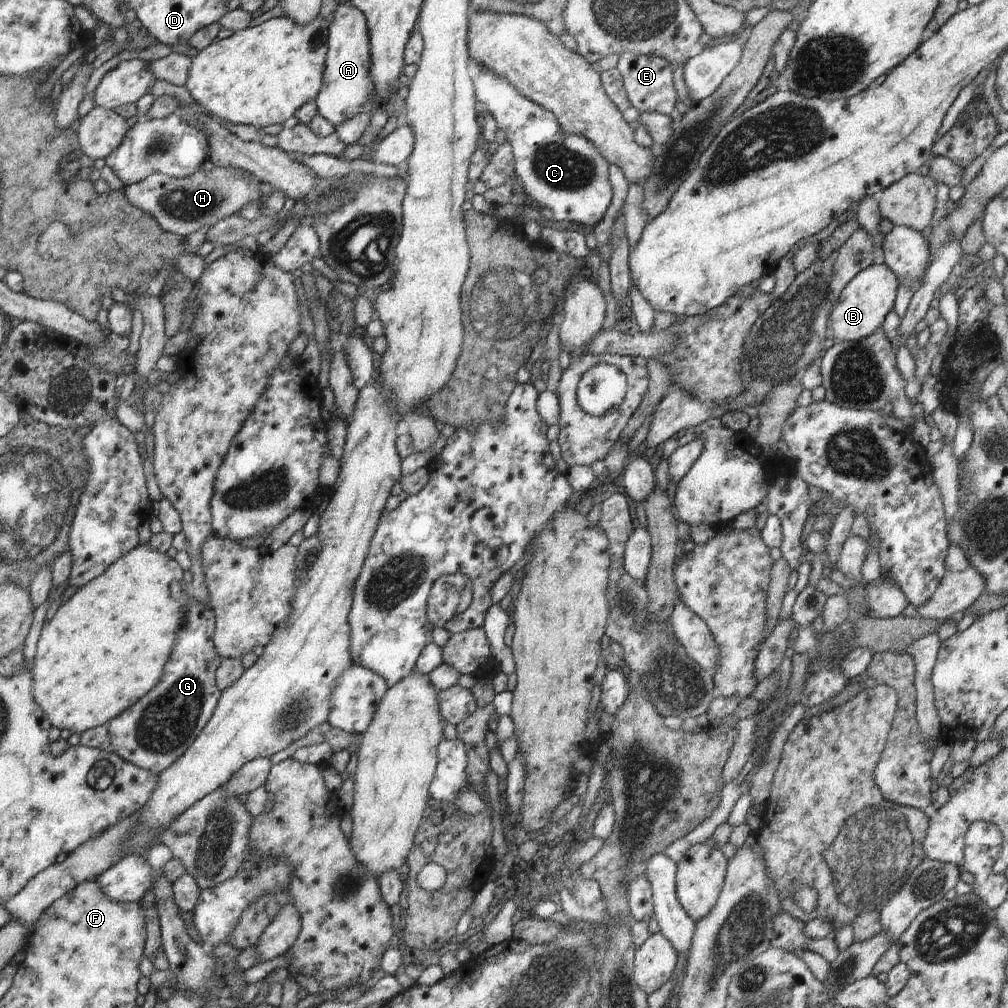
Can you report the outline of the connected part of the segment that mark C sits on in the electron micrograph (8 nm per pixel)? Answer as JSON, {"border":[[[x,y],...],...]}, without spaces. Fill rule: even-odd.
{"border":[[[469,59],[473,71],[475,96],[495,118],[498,128],[512,147],[514,182],[524,190],[530,205],[550,208],[554,220],[594,226],[604,218],[612,186],[608,181],[609,164],[596,146],[584,136],[566,132],[552,111],[522,96],[506,78]]]}

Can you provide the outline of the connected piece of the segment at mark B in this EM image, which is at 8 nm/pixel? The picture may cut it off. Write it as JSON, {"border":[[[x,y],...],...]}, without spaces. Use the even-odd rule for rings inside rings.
{"border":[[[873,263],[858,272],[841,290],[829,316],[829,331],[833,333],[834,339],[856,341],[880,329],[888,313],[894,309],[898,283],[896,274],[884,263]]]}

